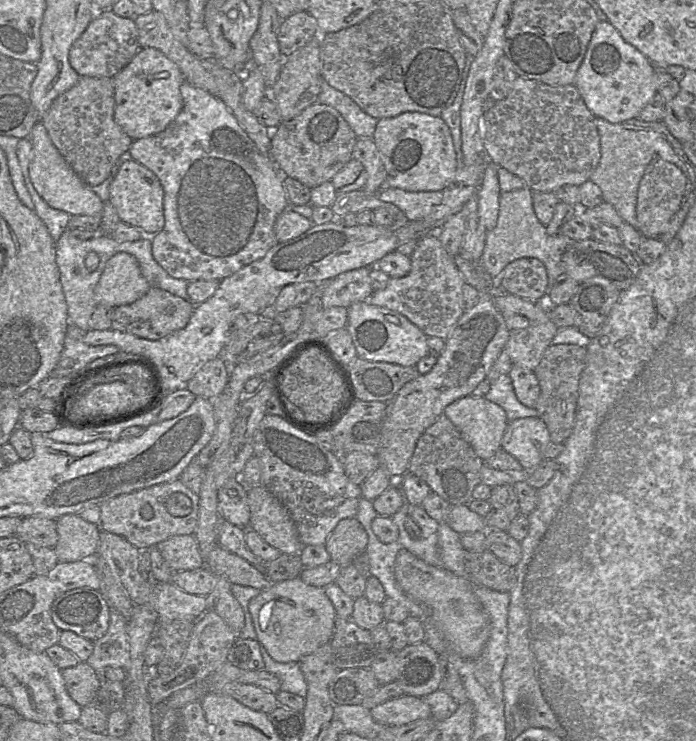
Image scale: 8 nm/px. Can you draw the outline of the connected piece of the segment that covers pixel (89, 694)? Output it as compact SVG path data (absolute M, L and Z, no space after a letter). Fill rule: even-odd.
M87 662L61 670L66 689L71 698L82 708L94 704L100 682L94 669Z

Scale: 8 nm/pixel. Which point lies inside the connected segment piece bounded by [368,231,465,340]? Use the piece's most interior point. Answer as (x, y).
(430, 295)

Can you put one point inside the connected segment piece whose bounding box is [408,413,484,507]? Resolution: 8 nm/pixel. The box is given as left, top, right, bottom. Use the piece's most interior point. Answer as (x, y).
(442, 458)

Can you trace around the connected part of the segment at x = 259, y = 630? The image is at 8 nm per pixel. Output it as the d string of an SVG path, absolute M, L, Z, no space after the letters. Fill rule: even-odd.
M300 577L271 583L250 601L249 612L257 641L280 663L299 662L330 642L336 621L335 608L324 588L308 585Z

